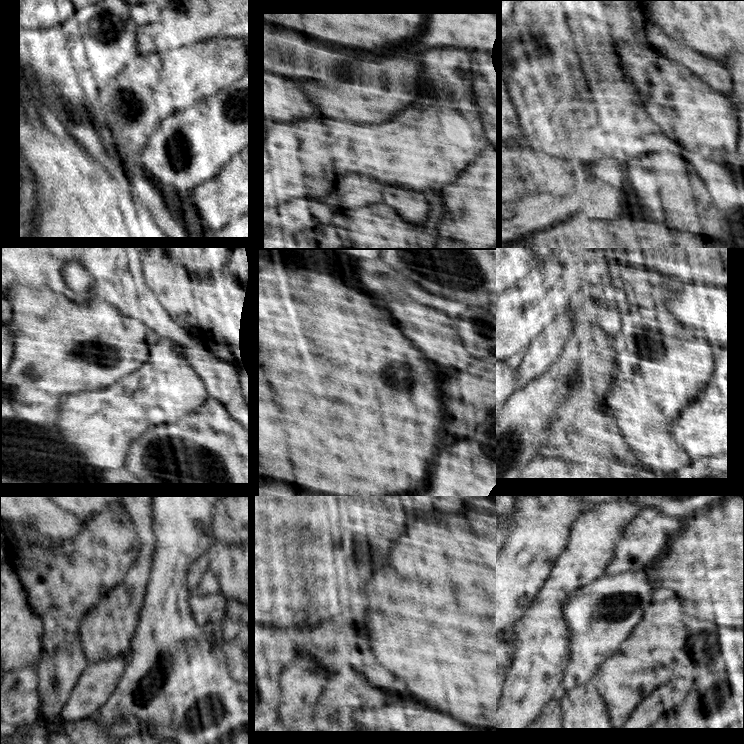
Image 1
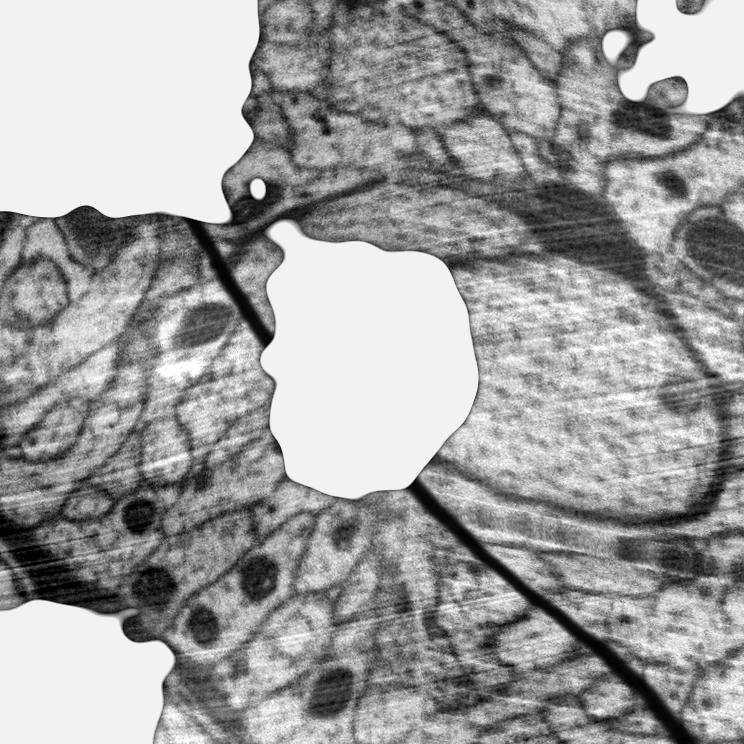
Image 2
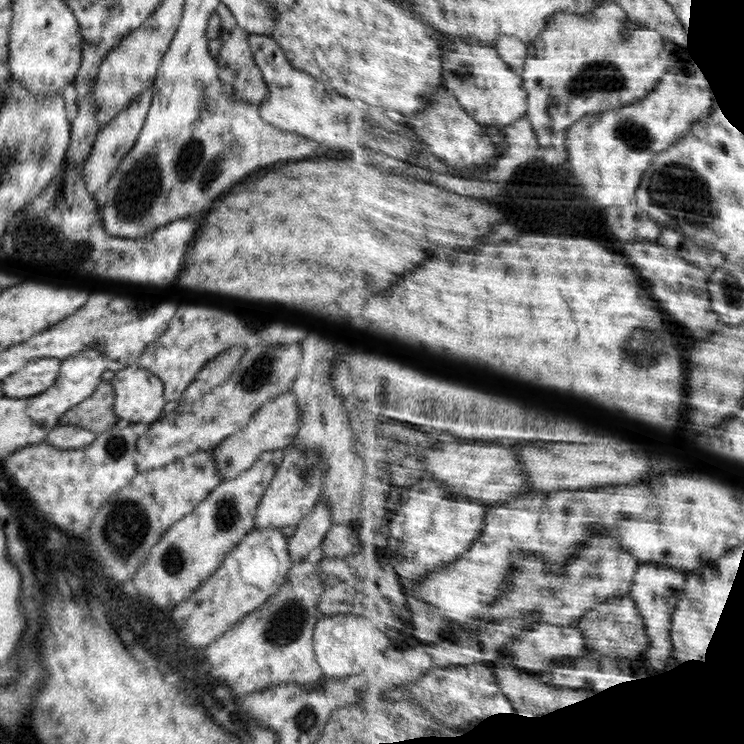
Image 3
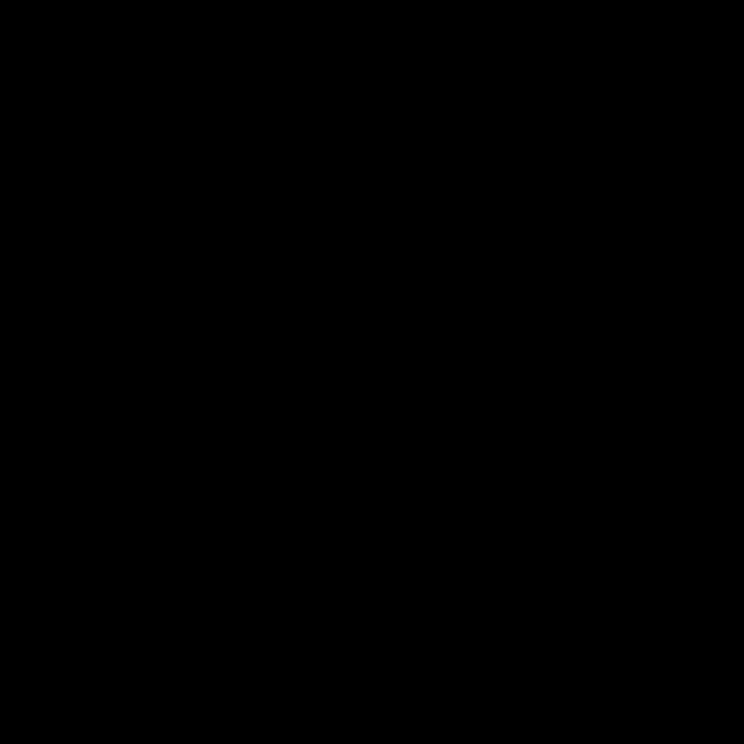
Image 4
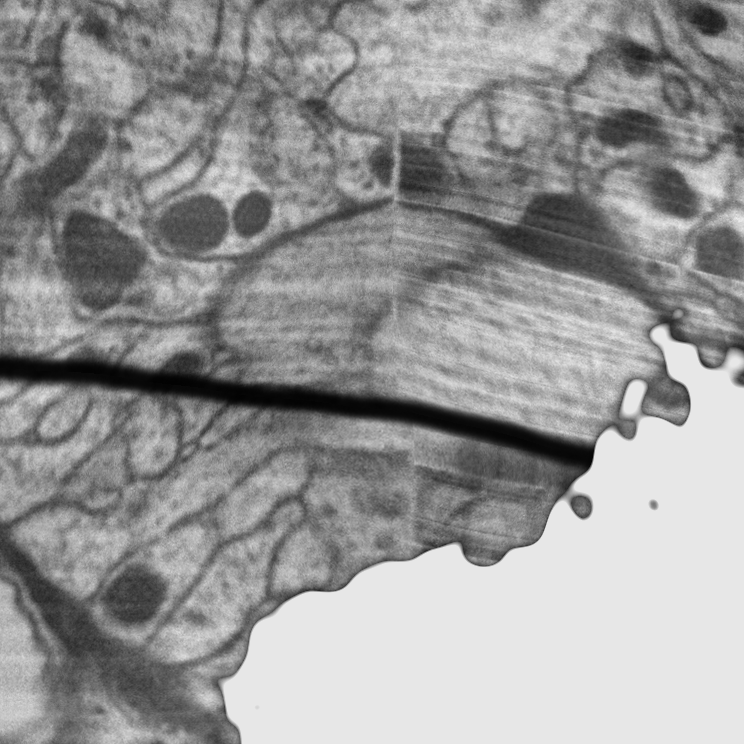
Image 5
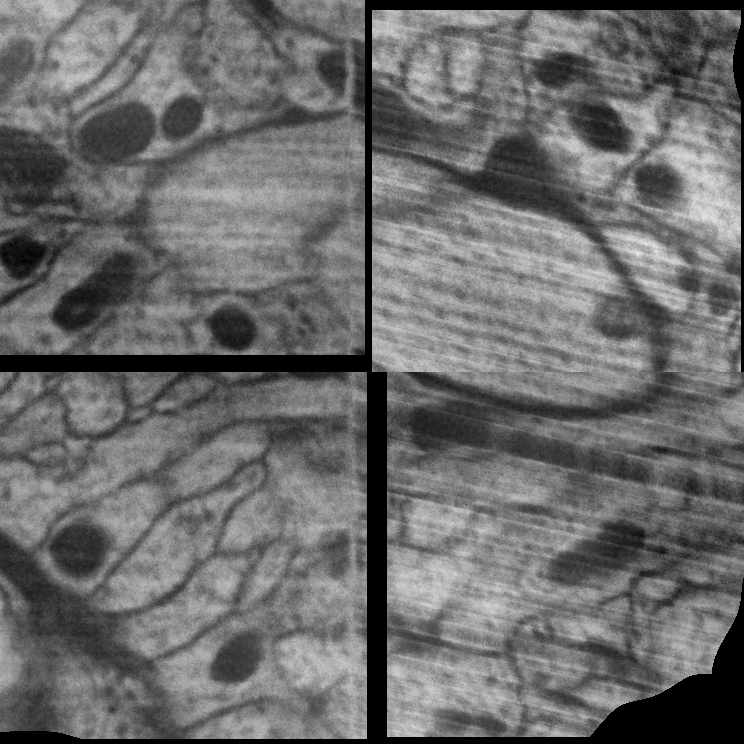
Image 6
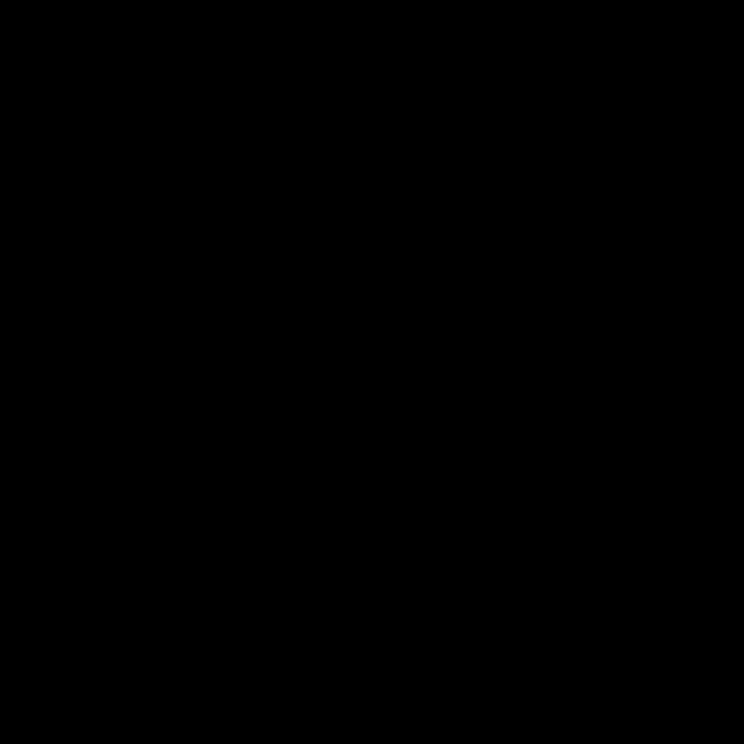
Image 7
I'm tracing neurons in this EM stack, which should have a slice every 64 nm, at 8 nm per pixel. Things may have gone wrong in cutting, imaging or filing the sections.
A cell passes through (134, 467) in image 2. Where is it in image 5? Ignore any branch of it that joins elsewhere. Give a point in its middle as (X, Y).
(108, 466)

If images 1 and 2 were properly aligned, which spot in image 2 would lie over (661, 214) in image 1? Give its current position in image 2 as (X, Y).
(472, 183)

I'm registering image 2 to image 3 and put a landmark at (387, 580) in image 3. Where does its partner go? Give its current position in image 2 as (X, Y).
(438, 644)

